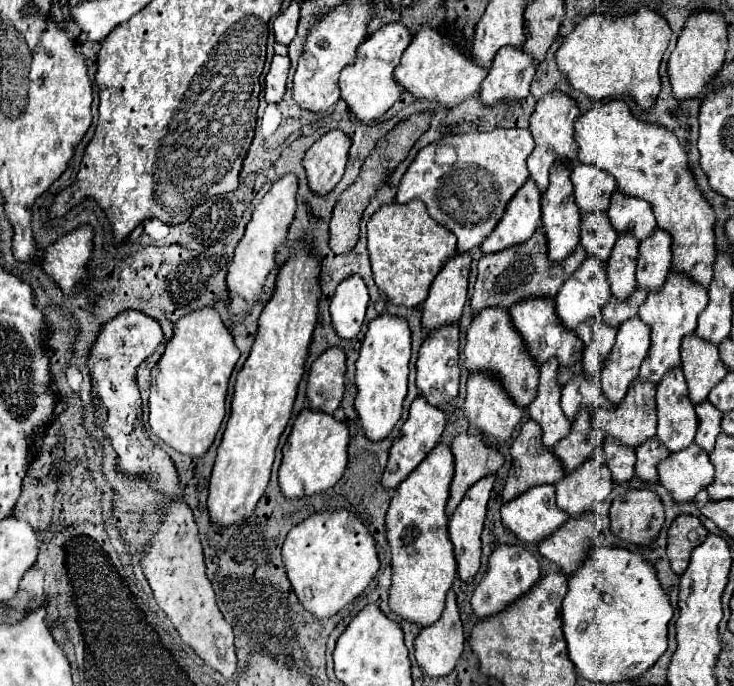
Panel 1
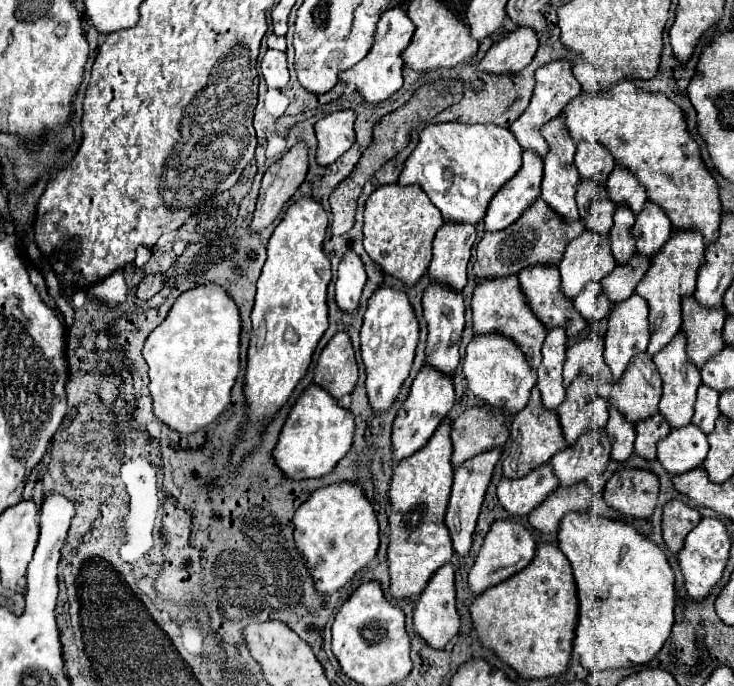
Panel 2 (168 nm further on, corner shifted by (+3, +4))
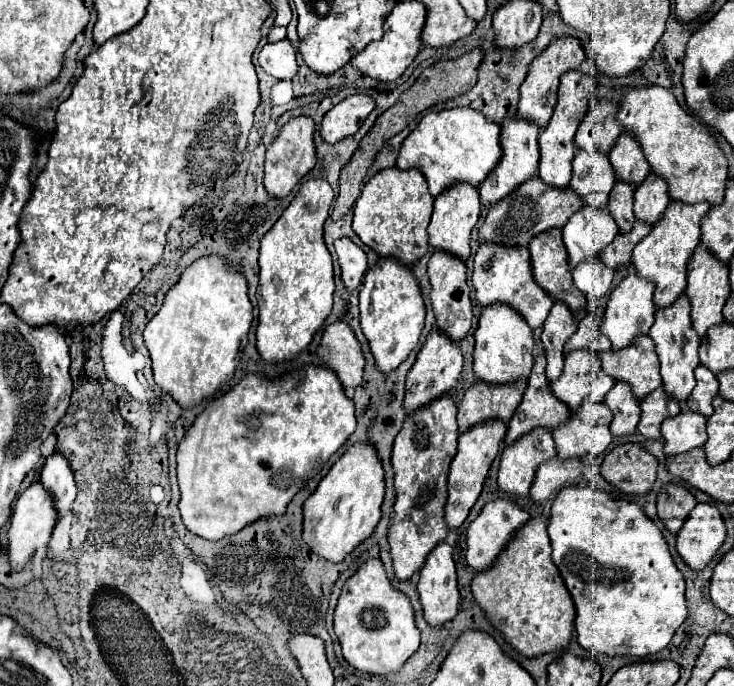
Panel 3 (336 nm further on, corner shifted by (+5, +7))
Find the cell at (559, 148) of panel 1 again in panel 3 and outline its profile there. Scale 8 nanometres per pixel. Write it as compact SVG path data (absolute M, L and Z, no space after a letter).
M565 36L559 38L557 42L551 42L531 64L525 76L525 82L521 84L521 100L519 100L519 116L521 118L529 118L531 122L539 124L539 128L543 128L551 114L553 114L553 106L557 102L557 88L559 88L559 78L561 74L565 74L567 70L579 68L585 60L585 48L581 44L579 38L573 36Z

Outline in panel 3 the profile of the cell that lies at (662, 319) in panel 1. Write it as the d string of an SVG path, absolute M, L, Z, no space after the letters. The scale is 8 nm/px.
M671 202L671 206L661 216L661 222L651 228L651 232L633 248L633 266L641 278L655 282L655 306L671 306L685 292L687 262L701 238L701 218L709 212L709 204L681 206L681 202Z

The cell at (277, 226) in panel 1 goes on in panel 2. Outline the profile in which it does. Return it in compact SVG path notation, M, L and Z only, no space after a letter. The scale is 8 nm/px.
M297 143L263 175L249 231L263 233L299 189L307 173L307 145Z

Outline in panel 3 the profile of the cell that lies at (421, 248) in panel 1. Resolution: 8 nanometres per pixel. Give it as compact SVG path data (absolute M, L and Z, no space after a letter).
M397 166L379 170L365 186L353 208L353 232L379 256L395 256L403 264L413 264L429 250L427 226L431 222L433 196L419 170L399 170Z

